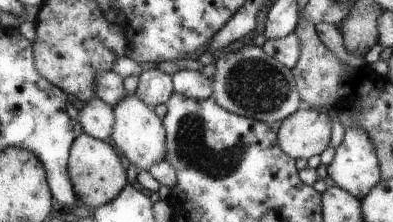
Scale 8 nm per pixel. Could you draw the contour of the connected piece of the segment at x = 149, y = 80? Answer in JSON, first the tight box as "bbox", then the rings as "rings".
{"bbox":[135,69,172,107],"rings":[[[148,69],[139,77],[138,88],[135,91],[151,107],[160,103],[166,104],[172,93],[172,76],[160,69]]]}

